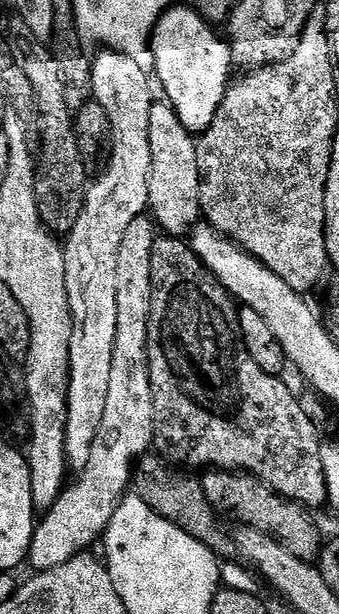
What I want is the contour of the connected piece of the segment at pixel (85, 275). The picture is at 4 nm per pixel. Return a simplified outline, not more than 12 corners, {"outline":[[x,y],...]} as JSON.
{"outline":[[91,60],[111,160],[62,245],[65,454],[89,462],[117,338],[117,250],[148,211],[152,81]]}

